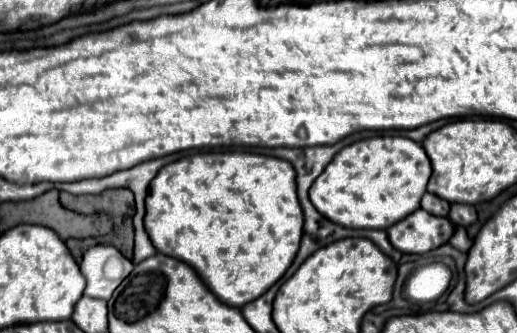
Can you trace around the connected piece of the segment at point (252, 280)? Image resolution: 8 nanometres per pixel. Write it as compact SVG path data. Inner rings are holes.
M246 151L196 153L164 165L150 183L146 197L146 231L154 247L176 257L198 273L206 287L226 305L242 307L266 293L292 265L300 239L304 215L296 195L294 167L276 157Z

